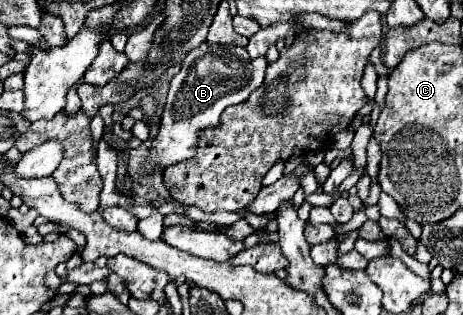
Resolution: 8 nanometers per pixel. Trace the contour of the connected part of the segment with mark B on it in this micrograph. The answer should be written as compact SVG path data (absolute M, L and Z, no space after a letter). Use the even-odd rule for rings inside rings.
M205 42L203 46L191 50L191 54L187 54L183 60L179 74L171 80L167 104L161 114L159 134L149 152L149 164L145 164L145 172L163 170L175 162L193 158L201 130L219 126L219 118L227 106L245 102L251 90L263 82L267 64L269 62L265 56L249 58L247 48L243 46L211 46ZM247 74L249 82L243 82Z

